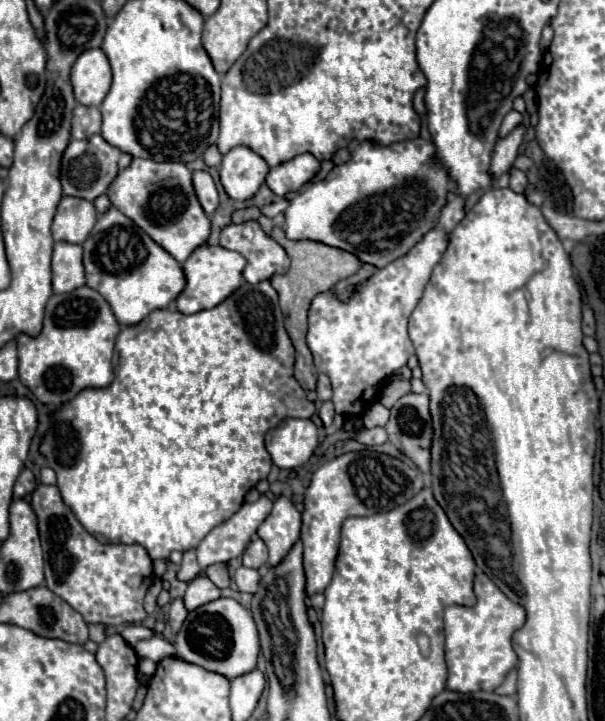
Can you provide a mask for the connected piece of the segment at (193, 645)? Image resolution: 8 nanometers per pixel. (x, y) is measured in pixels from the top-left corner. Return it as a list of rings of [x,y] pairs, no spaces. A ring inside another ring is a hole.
[[[219,598],[189,612],[183,628],[175,638],[175,648],[177,658],[197,664],[209,672],[227,676],[231,680],[255,670],[259,658],[259,634],[247,608],[243,608],[233,598]]]

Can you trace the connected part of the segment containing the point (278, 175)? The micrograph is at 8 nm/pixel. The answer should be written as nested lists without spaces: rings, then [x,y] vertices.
[[[309,152],[299,154],[295,158],[279,164],[277,168],[271,168],[271,172],[267,176],[267,186],[277,196],[297,192],[305,182],[309,182],[319,172],[319,168],[321,168],[321,164],[315,156],[311,156]]]

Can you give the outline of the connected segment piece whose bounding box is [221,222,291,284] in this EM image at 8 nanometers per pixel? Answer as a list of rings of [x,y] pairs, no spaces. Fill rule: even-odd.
[[[245,222],[245,224],[229,224],[221,230],[221,246],[227,250],[235,250],[241,256],[245,256],[247,266],[243,270],[243,278],[249,284],[259,284],[263,280],[269,280],[273,274],[285,274],[289,270],[289,256],[287,252],[271,238],[265,236],[259,222]]]

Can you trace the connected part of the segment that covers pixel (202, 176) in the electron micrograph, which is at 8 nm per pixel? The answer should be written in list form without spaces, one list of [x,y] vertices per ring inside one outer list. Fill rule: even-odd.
[[[193,172],[193,186],[203,210],[211,216],[219,206],[219,194],[213,178],[207,172]]]

